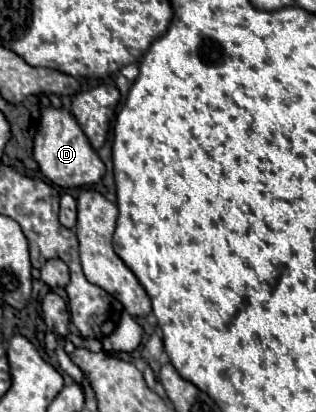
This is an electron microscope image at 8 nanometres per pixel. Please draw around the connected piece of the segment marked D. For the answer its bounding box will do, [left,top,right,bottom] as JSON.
[33,108,105,188]

